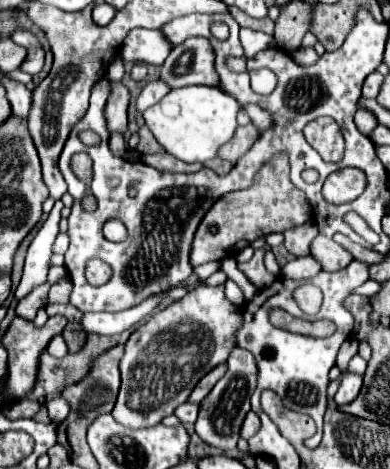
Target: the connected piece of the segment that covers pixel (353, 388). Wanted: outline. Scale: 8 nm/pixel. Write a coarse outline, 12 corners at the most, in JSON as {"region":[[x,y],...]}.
{"region":[[344,375],[334,401],[352,403],[363,385],[362,375]]}

